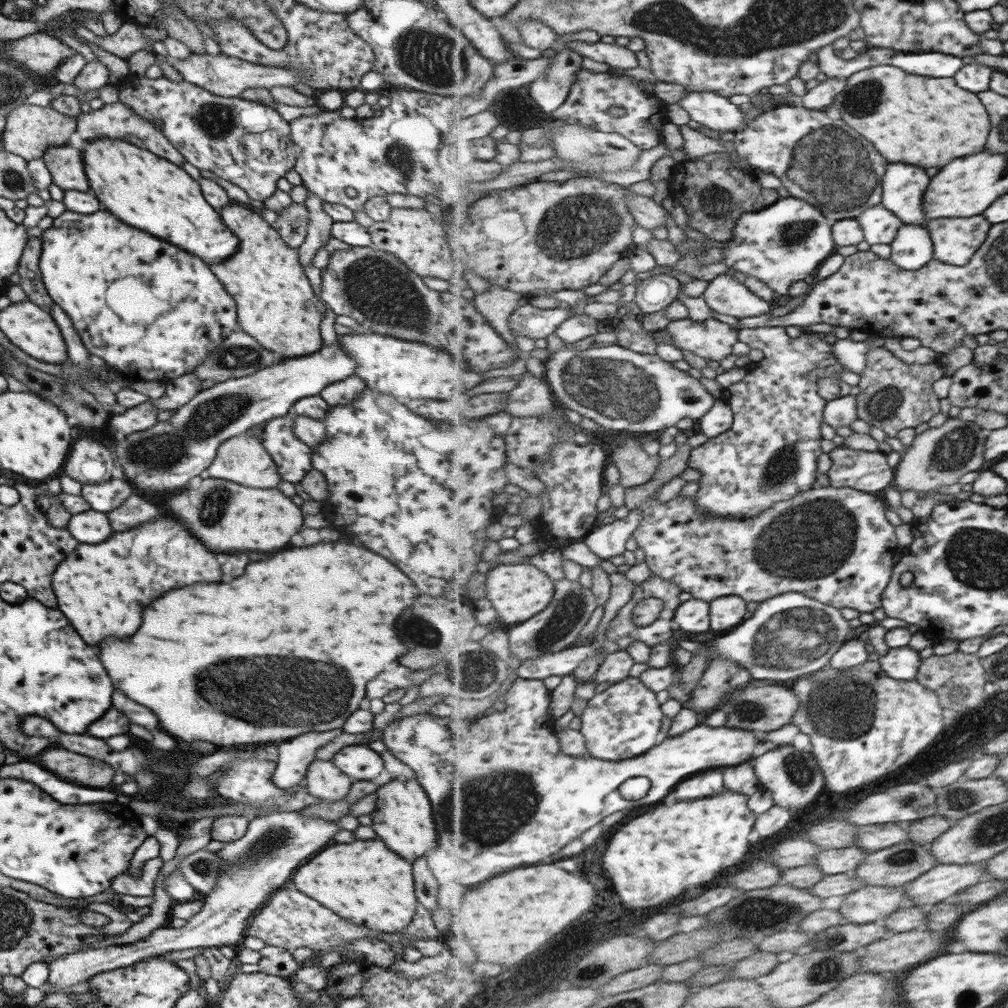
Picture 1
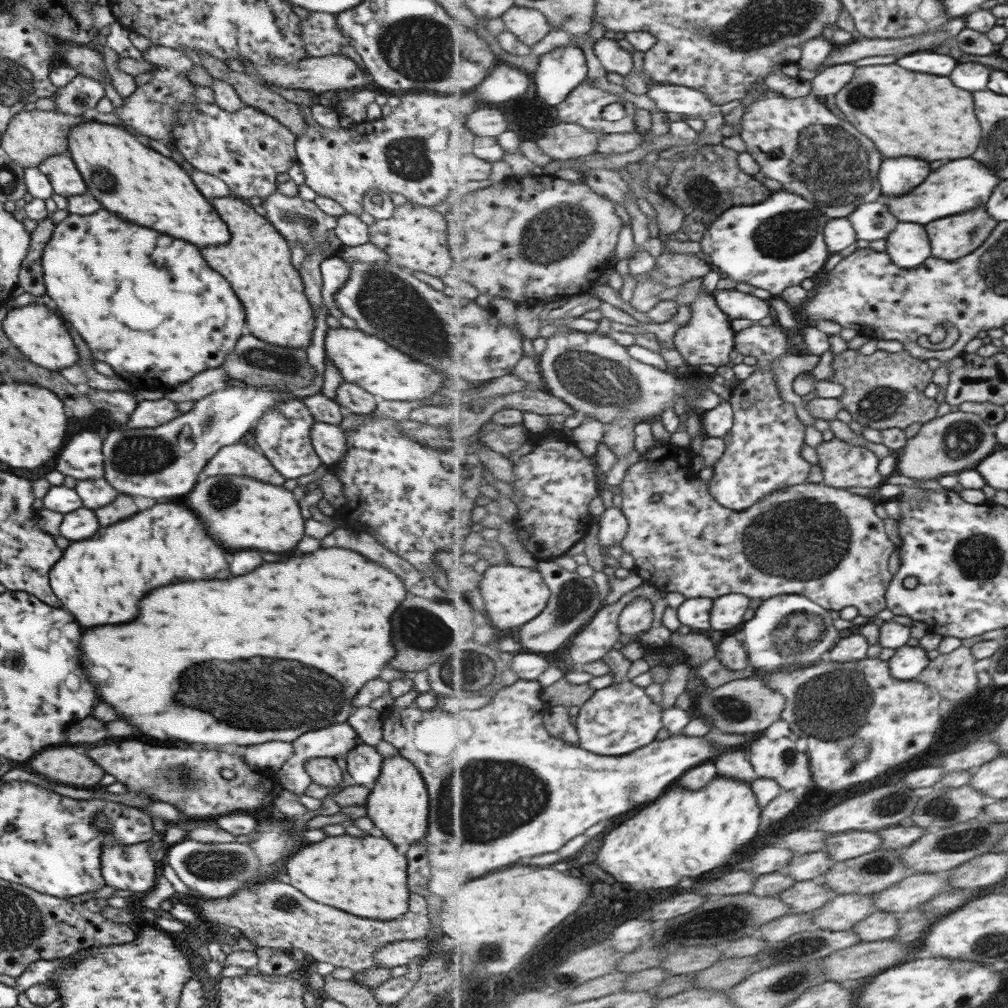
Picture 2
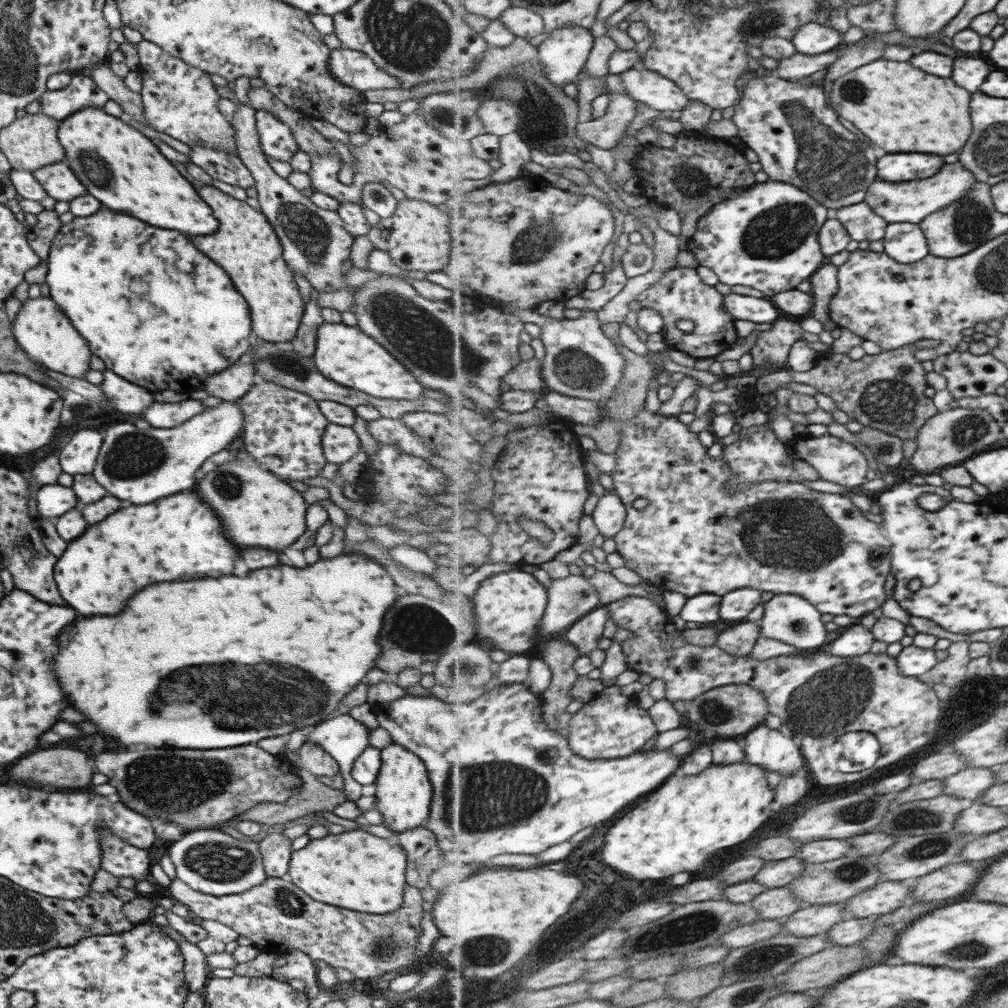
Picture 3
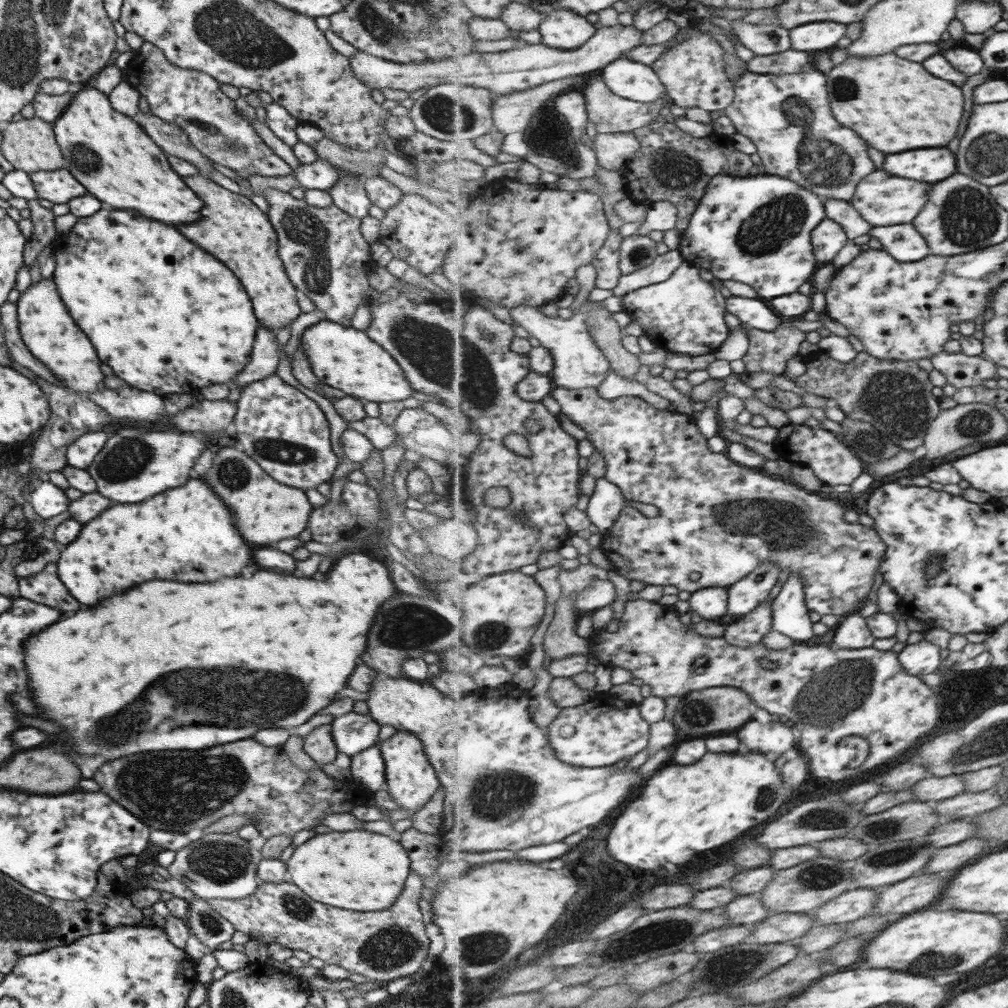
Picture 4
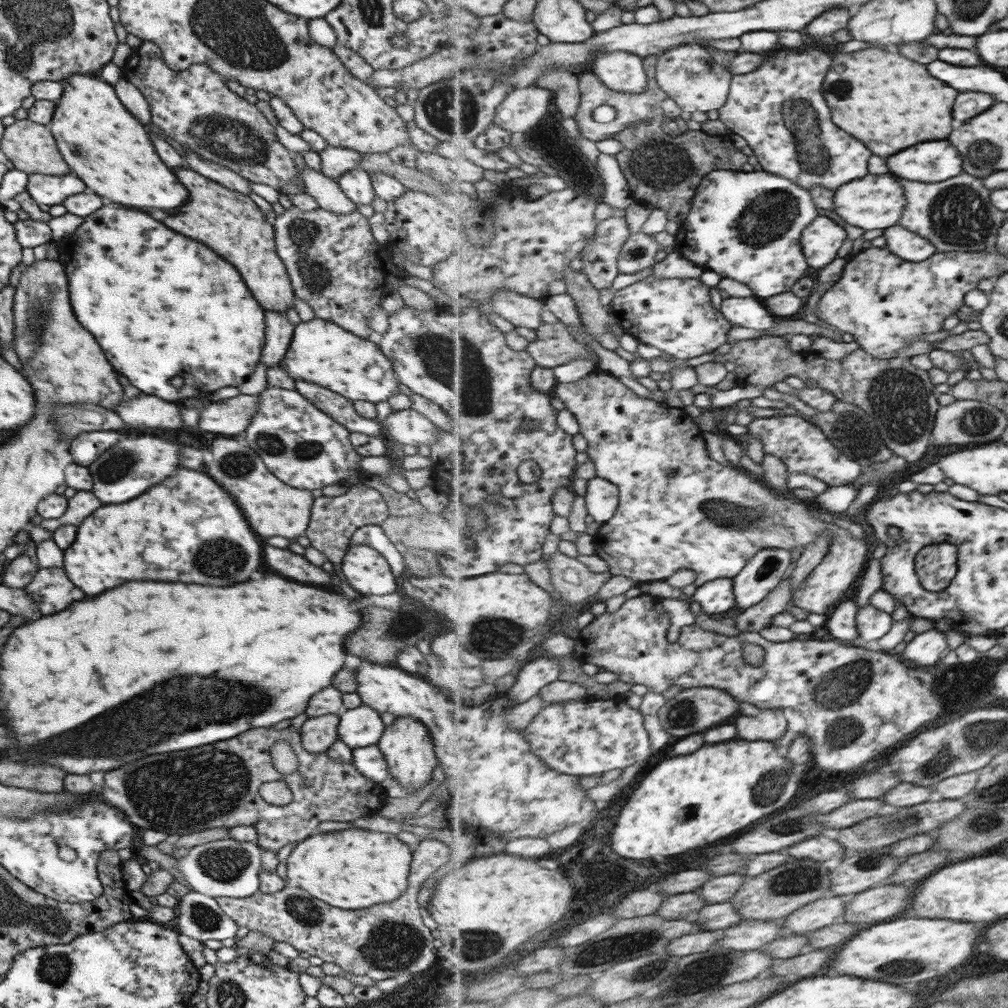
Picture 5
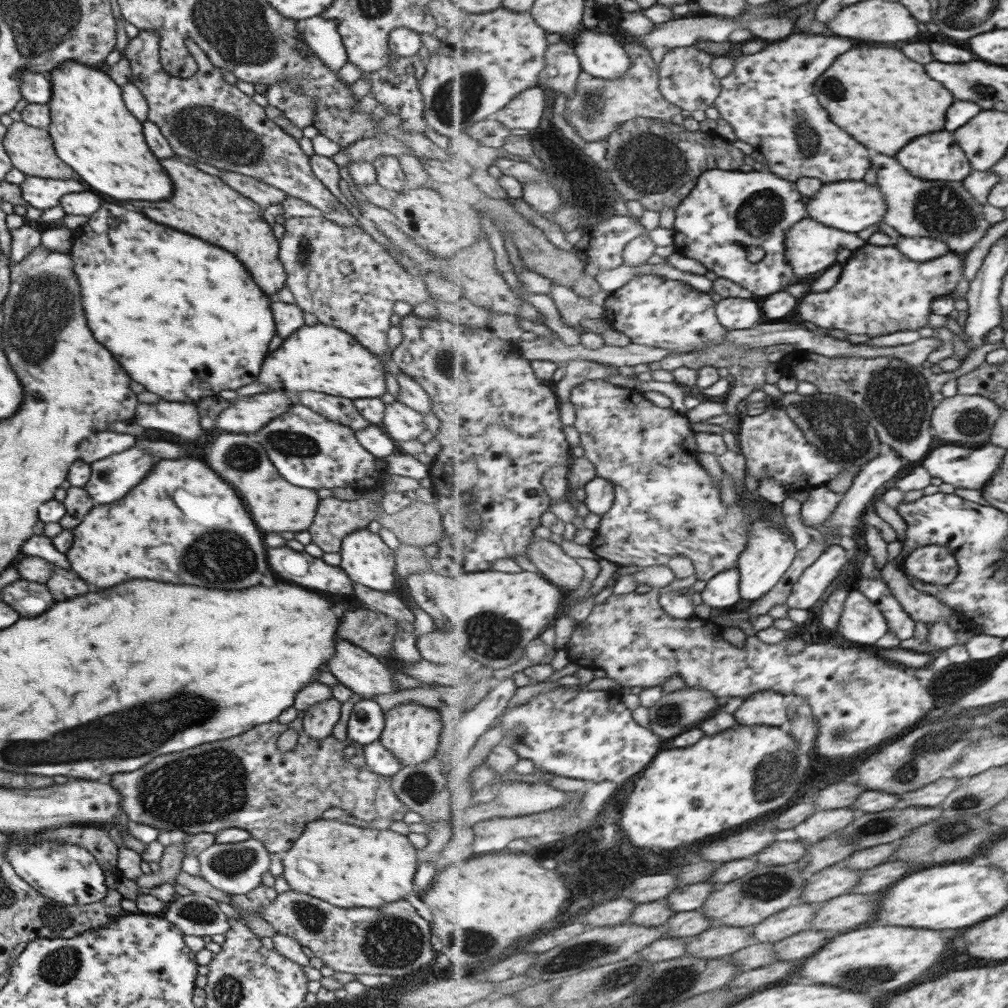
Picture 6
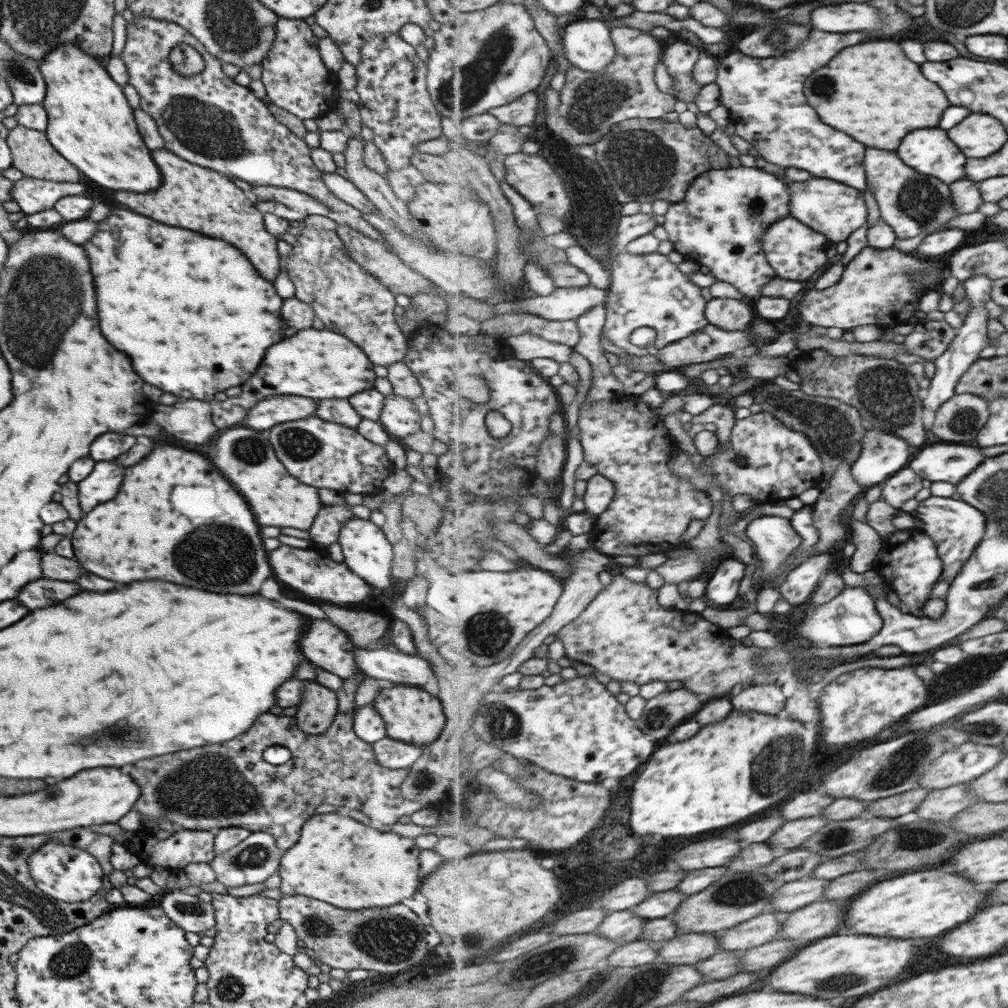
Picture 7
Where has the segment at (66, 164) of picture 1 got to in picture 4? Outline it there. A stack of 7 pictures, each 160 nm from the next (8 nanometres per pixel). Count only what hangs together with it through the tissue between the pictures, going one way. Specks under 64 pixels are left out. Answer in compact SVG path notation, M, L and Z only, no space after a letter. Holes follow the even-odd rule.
M68 170L35 171L28 173L38 199L53 204L66 204L73 197L85 194L83 186L73 180Z

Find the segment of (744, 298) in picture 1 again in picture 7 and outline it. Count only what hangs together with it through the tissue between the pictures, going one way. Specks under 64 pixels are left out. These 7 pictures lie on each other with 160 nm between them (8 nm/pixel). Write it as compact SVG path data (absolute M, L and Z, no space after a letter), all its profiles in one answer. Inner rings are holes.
M712 298L706 308L708 321L723 330L749 330L755 314L743 300Z

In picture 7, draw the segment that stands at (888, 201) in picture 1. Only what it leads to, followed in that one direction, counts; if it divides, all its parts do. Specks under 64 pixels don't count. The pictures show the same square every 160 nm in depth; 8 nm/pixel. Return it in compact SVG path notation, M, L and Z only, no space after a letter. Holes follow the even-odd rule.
M923 128L923 130L911 132L909 136L905 136L897 152L901 152L901 158L905 160L905 164L913 164L913 168L917 168L920 173L937 177L948 185L966 178L965 165L969 158L957 148L957 144L953 144L953 140L941 128Z

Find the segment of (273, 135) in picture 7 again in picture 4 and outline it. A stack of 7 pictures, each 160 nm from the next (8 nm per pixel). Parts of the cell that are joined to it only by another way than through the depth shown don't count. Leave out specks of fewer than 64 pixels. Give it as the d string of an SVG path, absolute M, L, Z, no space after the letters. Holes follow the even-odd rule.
M143 41L123 69L125 81L145 96L150 113L175 123L203 156L241 175L285 176L292 168L261 140L253 125L235 111L234 100L221 93L219 83L201 71L171 64L153 44Z

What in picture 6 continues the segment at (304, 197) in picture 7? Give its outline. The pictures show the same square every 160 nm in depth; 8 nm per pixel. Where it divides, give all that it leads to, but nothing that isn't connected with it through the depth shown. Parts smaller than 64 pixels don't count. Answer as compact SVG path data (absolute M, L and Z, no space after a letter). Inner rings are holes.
M220 169L220 179L228 184L235 192L242 194L245 198L252 200L261 208L282 203L286 194L278 188L262 183L257 179Z

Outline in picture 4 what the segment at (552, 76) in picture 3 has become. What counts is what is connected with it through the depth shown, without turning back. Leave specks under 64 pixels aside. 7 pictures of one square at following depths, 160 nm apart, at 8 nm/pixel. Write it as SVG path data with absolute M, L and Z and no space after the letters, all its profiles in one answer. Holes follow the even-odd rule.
M555 10L540 24L541 42L558 49L579 48L596 33L596 26L571 10Z

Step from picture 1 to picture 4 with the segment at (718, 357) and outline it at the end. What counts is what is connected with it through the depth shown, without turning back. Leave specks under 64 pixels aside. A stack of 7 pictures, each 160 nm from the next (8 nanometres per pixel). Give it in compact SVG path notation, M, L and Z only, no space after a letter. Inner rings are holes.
M686 261L669 280L625 294L625 311L639 322L659 349L690 356L716 354L732 327L726 318L727 298L714 287L699 276L699 268Z

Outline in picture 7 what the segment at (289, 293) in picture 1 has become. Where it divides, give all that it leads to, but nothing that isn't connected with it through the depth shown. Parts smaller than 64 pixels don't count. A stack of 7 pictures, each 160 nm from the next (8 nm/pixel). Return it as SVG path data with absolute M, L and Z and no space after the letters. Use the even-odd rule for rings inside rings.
M164 147L153 150L151 158L159 168L161 186L145 194L115 190L113 200L117 204L123 204L131 212L135 206L135 212L161 224L177 224L179 228L201 232L205 236L217 236L219 240L233 244L255 266L255 270L265 276L265 280L273 282L282 267L275 249L277 240L266 232L262 215L255 209L252 198L245 197L231 179L219 176L218 172L208 168L191 164Z

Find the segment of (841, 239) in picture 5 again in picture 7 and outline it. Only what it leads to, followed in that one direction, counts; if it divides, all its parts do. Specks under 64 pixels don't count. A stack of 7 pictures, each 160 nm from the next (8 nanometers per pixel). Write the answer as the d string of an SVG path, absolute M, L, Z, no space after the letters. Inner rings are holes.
M792 216L771 224L763 236L763 249L769 264L775 268L777 277L784 280L804 282L809 280L817 270L821 270L832 255L833 242L829 237L801 223Z

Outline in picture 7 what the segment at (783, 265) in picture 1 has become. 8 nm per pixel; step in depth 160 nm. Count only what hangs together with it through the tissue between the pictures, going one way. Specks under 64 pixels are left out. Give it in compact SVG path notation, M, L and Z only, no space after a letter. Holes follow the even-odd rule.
M739 168L715 169L700 174L686 192L681 203L672 204L669 212L661 220L661 225L669 233L669 241L673 243L674 250L684 259L707 267L710 273L719 281L729 282L737 286L743 294L749 297L761 297L761 288L777 278L775 270L771 268L765 249L763 249L763 236L771 228L771 224L783 220L785 216L792 216L790 189L785 182L764 169Z

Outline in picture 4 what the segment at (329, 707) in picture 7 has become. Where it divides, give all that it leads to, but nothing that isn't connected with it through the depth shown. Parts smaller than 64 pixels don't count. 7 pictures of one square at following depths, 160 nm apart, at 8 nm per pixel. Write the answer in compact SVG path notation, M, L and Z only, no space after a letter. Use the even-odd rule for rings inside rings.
M323 724L313 728L307 736L302 738L305 755L319 766L331 764L337 755L335 744L329 734L330 729L329 724Z

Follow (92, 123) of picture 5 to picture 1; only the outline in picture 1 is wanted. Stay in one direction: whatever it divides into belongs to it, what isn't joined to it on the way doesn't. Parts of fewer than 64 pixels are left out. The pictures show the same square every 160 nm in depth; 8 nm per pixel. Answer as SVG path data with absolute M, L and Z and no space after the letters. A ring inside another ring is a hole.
M113 137L85 141L80 155L95 198L123 224L197 254L205 264L218 263L235 252L238 239L219 220L218 212L205 202L198 182L180 166Z

